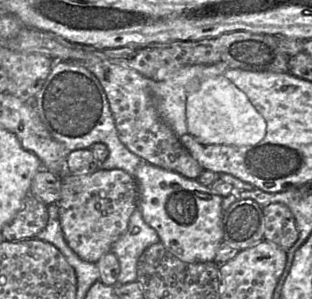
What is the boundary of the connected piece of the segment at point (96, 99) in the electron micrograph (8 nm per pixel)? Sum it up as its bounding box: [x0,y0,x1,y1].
[36,60,143,176]

